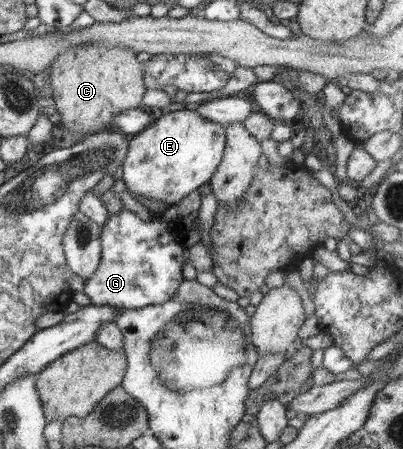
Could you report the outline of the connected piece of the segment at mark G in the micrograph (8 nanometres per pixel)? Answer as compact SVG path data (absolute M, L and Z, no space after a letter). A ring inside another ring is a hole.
M125 207L110 213L102 228L99 266L83 286L91 305L131 310L167 302L184 281L182 267L186 248L181 243L180 233L177 222L165 221L162 217L142 220Z

